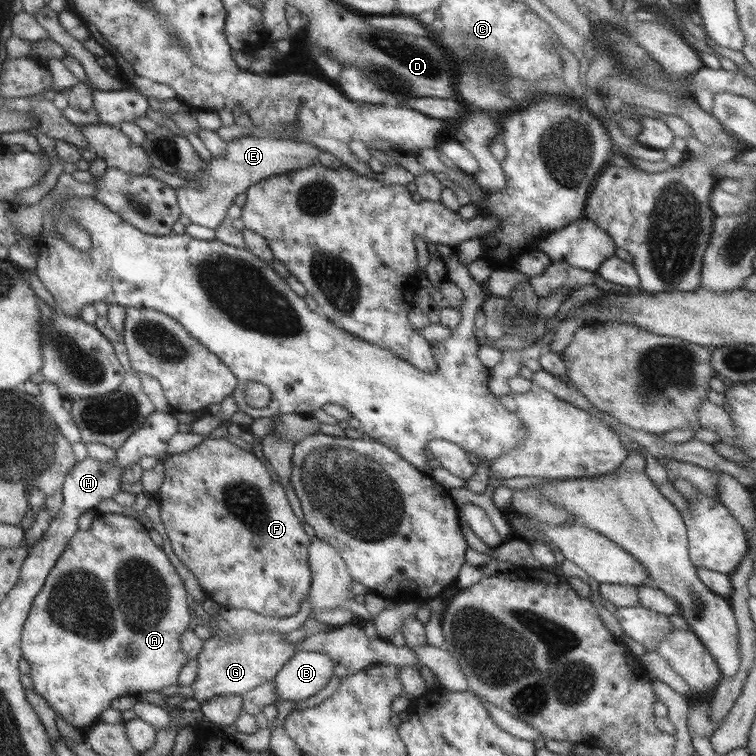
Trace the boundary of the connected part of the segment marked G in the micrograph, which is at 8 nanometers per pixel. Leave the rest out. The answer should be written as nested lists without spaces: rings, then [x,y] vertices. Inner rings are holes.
[[[236,629],[236,638],[222,634],[204,641],[201,654],[198,655],[198,677],[192,685],[194,700],[200,707],[214,696],[243,696],[260,686],[262,681],[274,679],[276,674],[294,656],[296,644],[286,643],[284,634],[280,633],[244,633]]]

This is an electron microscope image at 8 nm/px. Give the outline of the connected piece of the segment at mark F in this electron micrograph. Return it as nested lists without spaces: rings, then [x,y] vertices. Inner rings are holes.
[[[206,437],[192,450],[175,455],[167,454],[162,461],[165,464],[165,479],[156,495],[161,506],[161,520],[170,538],[173,551],[183,564],[195,574],[207,598],[214,600],[214,602],[225,608],[247,608],[262,614],[262,616],[284,618],[296,614],[301,605],[307,600],[311,589],[312,571],[309,567],[309,548],[312,532],[294,516],[284,487],[278,481],[272,479],[264,462],[256,457],[254,453],[238,447],[227,440],[226,437]]]

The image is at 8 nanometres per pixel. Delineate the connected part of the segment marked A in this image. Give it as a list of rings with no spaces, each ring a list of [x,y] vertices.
[[[116,513],[98,514],[93,518],[92,526],[88,530],[77,530],[70,539],[68,546],[62,551],[60,558],[52,567],[42,590],[34,597],[32,606],[24,622],[21,634],[21,652],[24,660],[30,663],[30,676],[33,681],[33,692],[40,694],[56,715],[62,715],[66,722],[69,722],[76,729],[85,731],[98,722],[97,718],[102,716],[104,710],[108,710],[111,702],[116,698],[140,696],[145,692],[157,692],[167,686],[177,684],[178,675],[184,665],[189,662],[188,656],[182,652],[180,646],[181,635],[188,629],[192,618],[188,611],[191,602],[189,594],[184,589],[184,583],[176,568],[170,563],[164,549],[156,546],[148,535],[149,529],[140,520],[133,516],[125,516]]]

